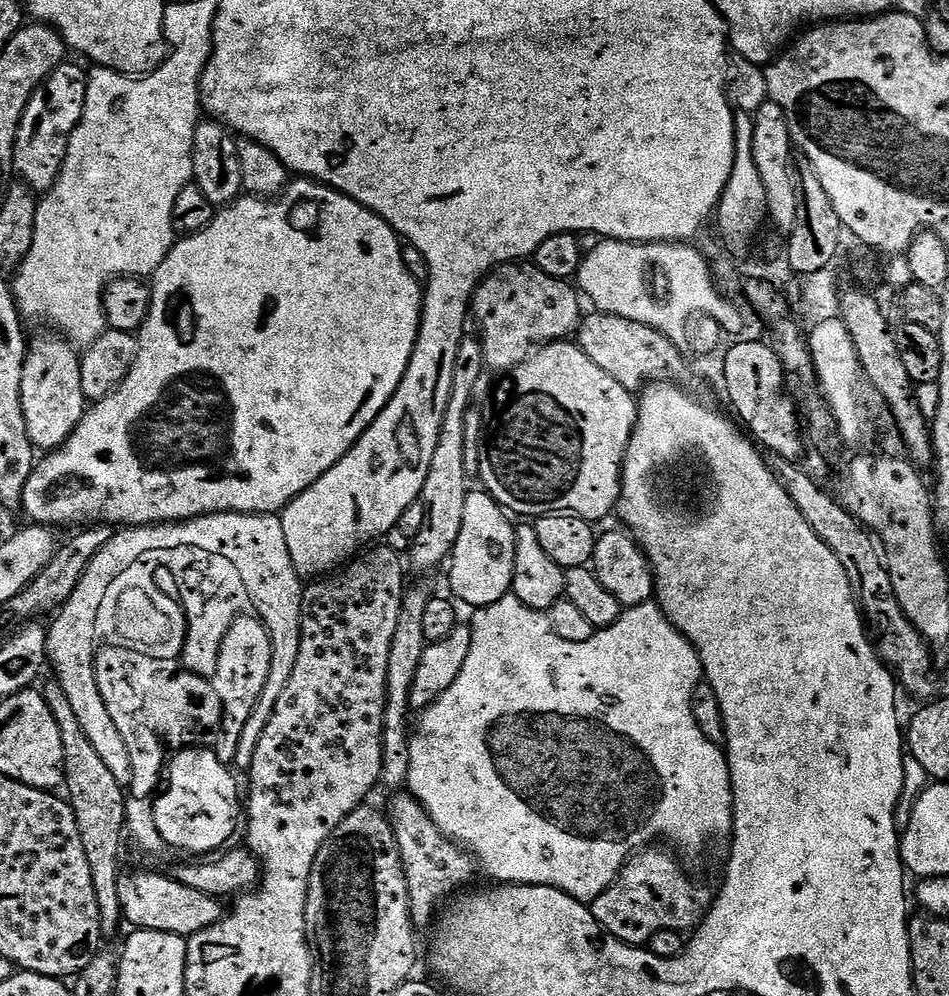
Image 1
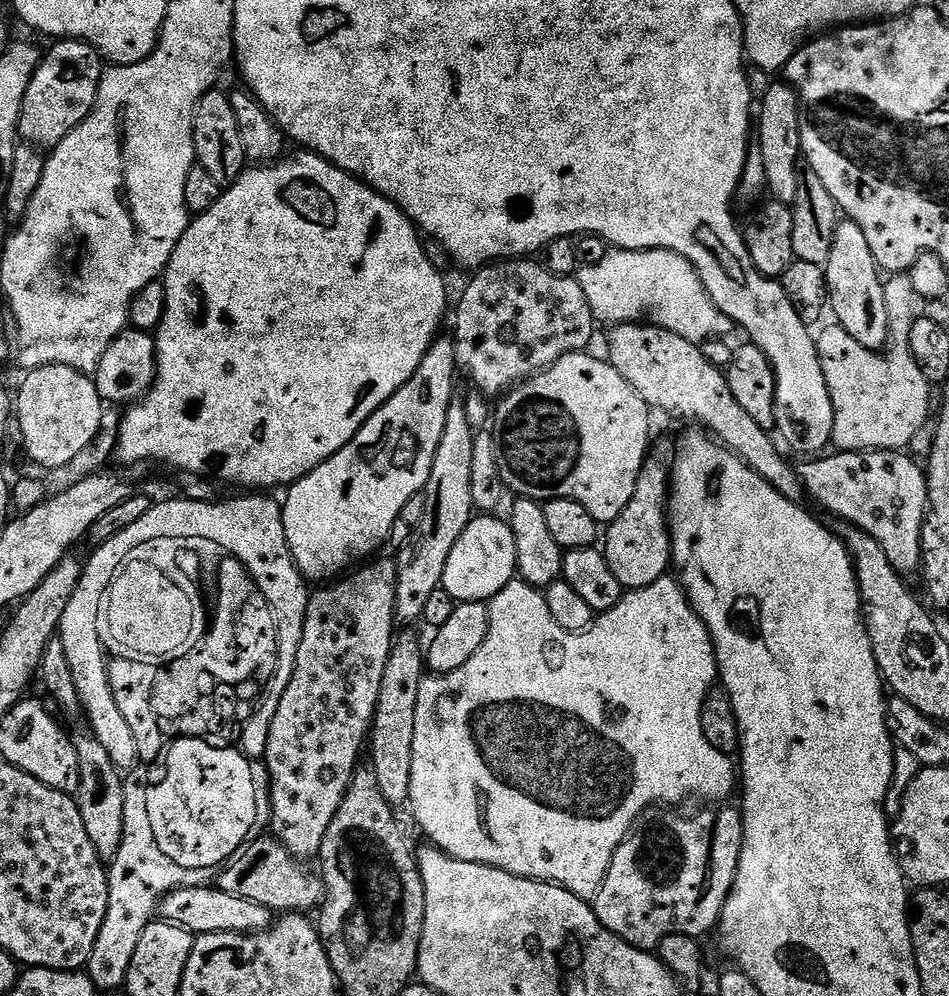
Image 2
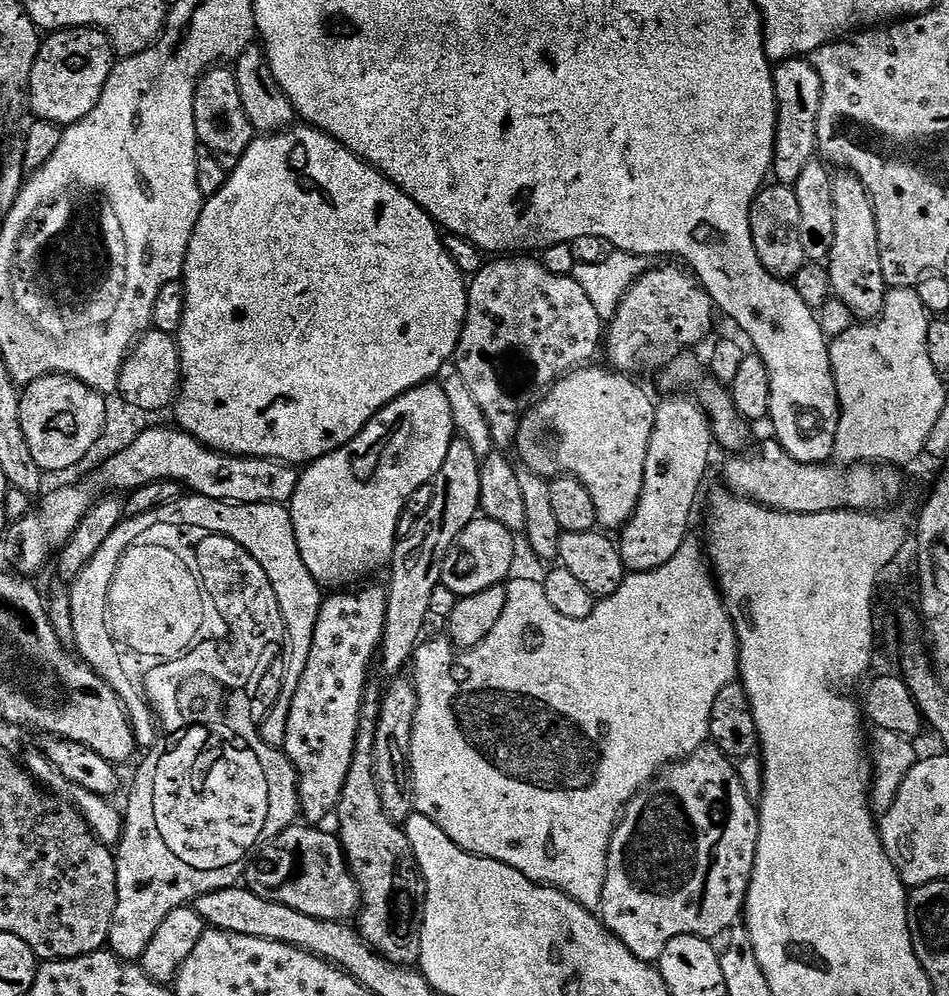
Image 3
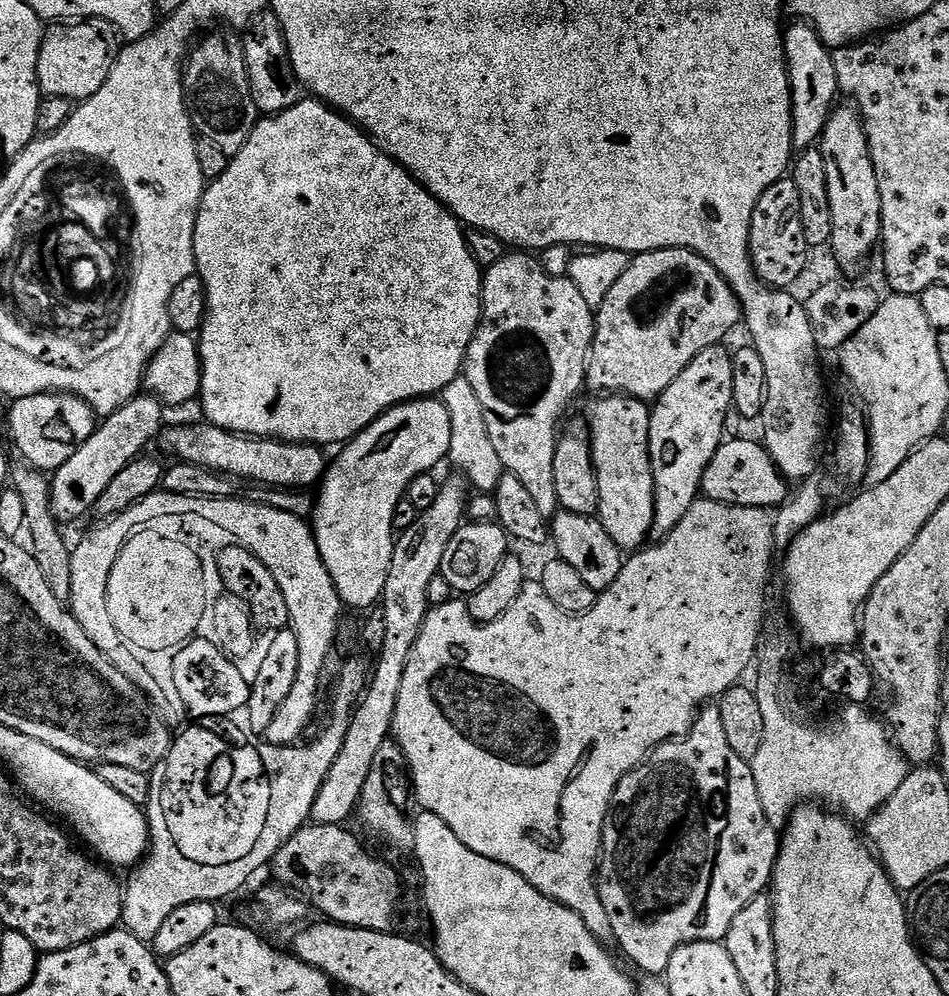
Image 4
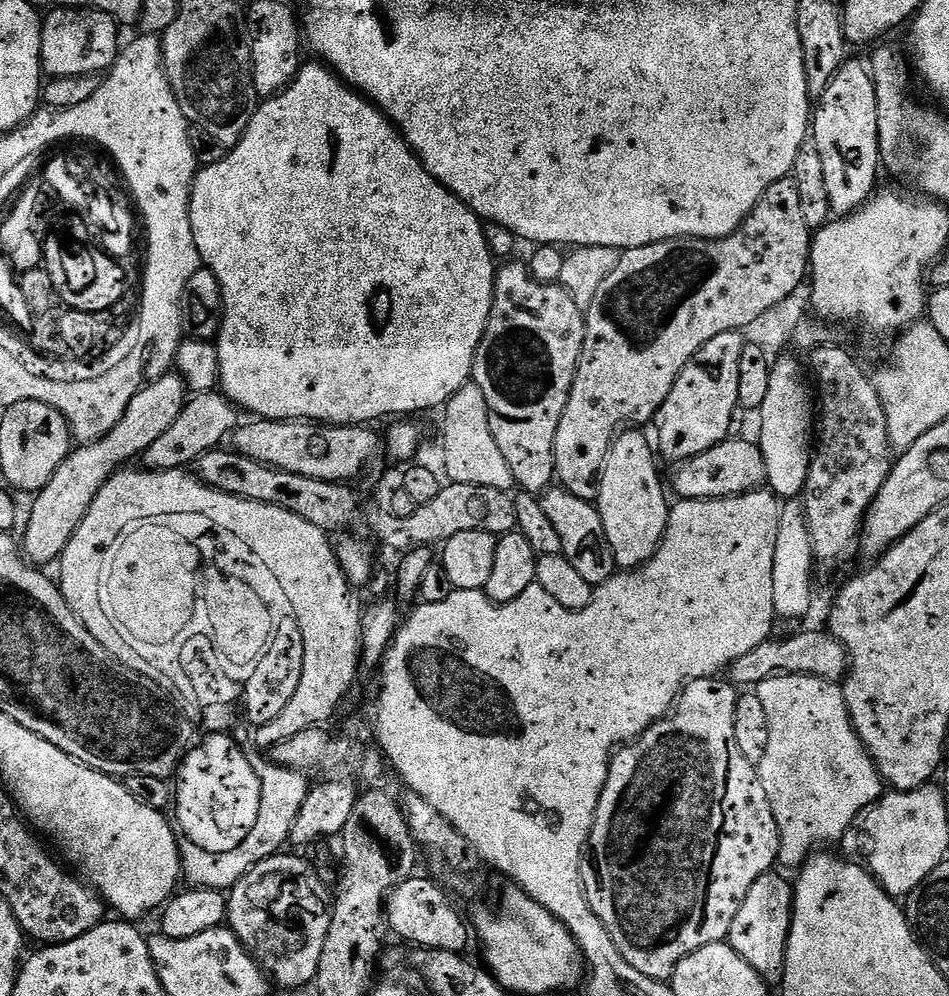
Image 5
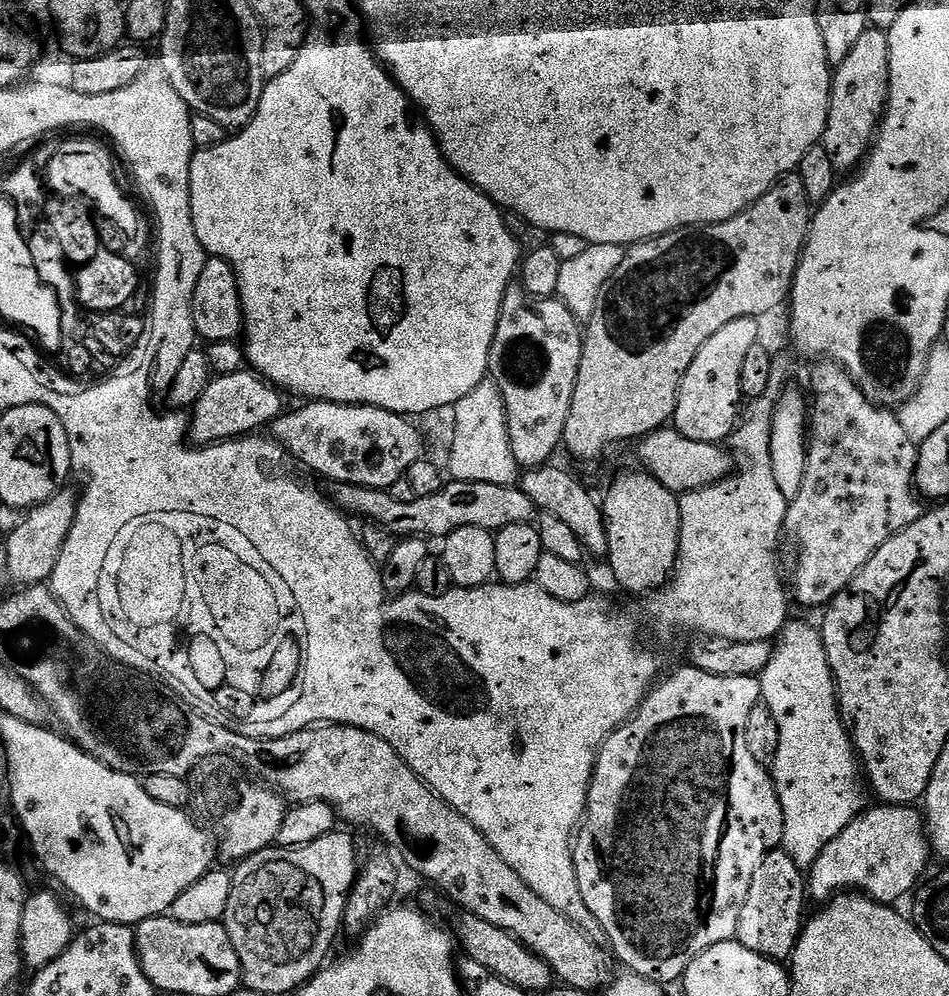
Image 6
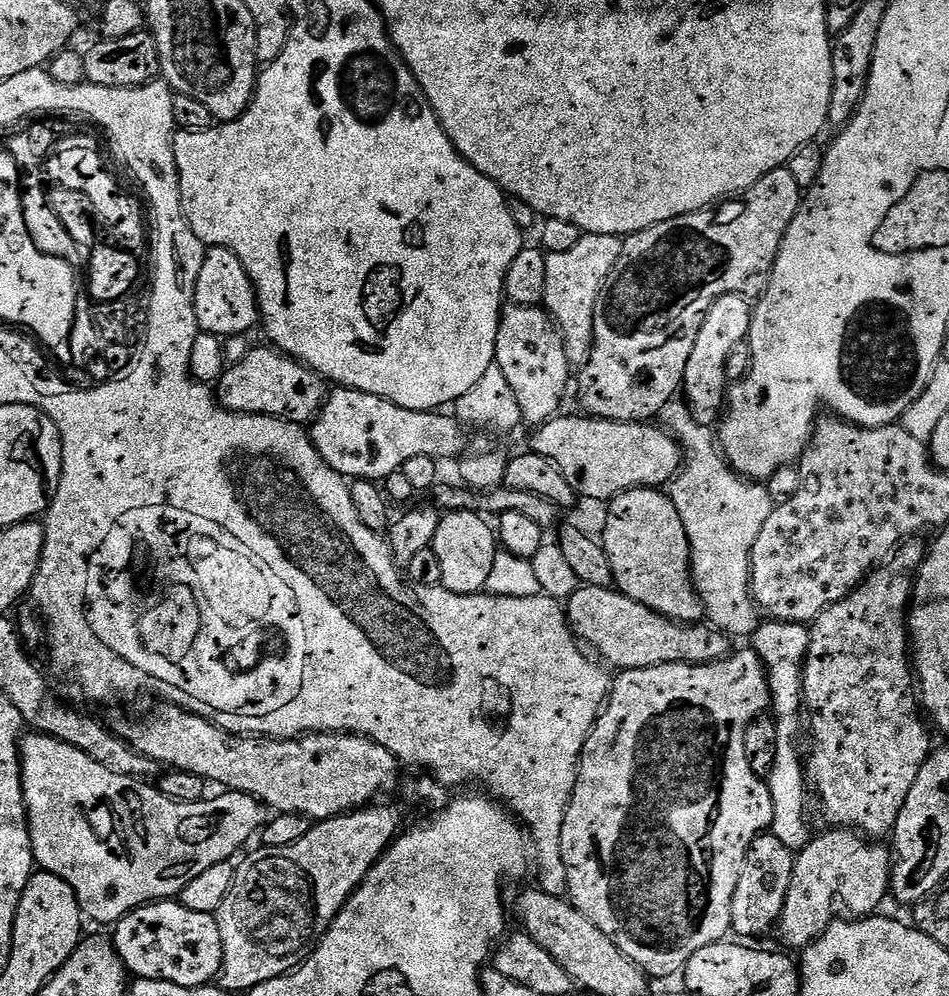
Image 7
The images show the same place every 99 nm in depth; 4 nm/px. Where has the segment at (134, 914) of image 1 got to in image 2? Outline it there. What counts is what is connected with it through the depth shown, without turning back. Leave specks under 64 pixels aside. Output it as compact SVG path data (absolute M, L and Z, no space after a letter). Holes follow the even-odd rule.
M201 886L199 888L179 888L160 902L159 915L163 919L182 926L193 934L206 932L239 932L255 934L266 932L274 923L272 909L234 894L226 894L219 886Z

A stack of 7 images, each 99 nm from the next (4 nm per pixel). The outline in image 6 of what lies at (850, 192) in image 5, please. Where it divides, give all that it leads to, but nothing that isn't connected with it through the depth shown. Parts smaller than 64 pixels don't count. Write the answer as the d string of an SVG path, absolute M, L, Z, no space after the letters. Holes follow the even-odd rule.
M872 26L862 34L862 38L858 38L858 42L854 42L854 50L846 54L846 62L835 65L832 73L832 93L822 147L837 173L848 174L863 165L887 103L888 33Z

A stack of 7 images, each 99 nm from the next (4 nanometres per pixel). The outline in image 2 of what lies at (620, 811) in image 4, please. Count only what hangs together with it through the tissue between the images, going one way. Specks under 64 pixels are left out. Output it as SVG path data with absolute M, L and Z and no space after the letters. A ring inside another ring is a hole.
M653 806L640 817L638 823L629 832L628 837L618 846L614 858L610 862L610 870L602 882L602 886L596 891L594 897L594 907L596 917L610 930L615 936L620 936L627 944L632 944L635 948L645 950L659 949L660 943L668 936L690 936L693 938L704 938L708 931L715 929L720 922L728 895L732 892L734 878L738 874L740 865L740 855L744 846L744 818L739 807L724 808L728 806L716 806L713 812L700 812L697 816L683 816L680 810L673 810L668 806Z

